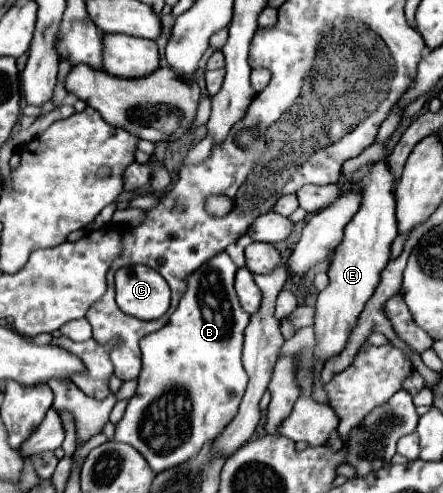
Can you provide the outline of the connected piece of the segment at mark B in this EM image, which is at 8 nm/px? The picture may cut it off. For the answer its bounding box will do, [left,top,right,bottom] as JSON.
[114,251,250,473]

